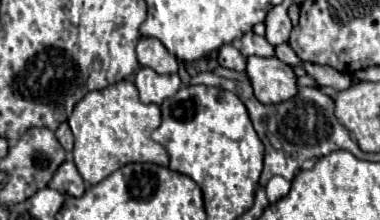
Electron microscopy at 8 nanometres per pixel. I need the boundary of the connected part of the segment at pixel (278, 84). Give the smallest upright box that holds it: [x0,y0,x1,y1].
[245,57,297,103]

